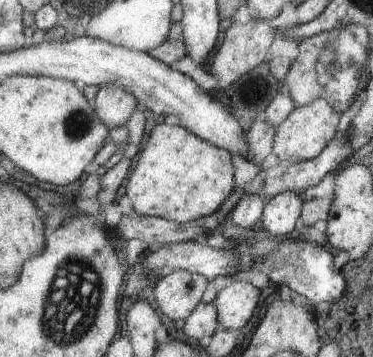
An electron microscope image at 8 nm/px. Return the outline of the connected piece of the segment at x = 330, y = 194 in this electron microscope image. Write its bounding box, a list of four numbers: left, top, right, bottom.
[302,172,336,226]

